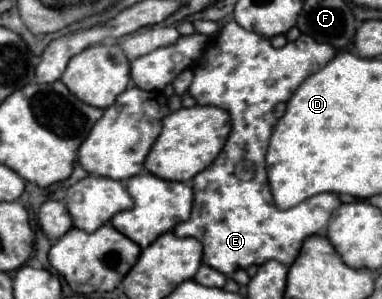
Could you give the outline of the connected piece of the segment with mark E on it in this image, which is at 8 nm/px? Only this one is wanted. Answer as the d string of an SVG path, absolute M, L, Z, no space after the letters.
M227 22L219 34L209 44L205 56L195 66L195 76L189 86L189 94L197 100L197 104L213 104L221 106L231 114L231 134L217 156L217 160L199 172L193 178L193 212L187 222L181 222L175 226L177 236L191 236L197 238L203 244L203 262L227 276L231 276L235 270L247 270L249 266L261 266L267 260L277 260L285 266L293 264L297 258L297 252L301 250L301 244L305 236L327 234L327 224L331 218L331 212L341 204L335 194L317 194L295 208L279 210L271 198L269 182L267 182L267 166L265 166L265 148L269 144L269 136L273 132L273 126L277 124L277 118L273 116L273 108L281 100L289 100L289 96L297 90L297 84L309 76L309 72L317 72L317 68L323 68L333 56L335 48L329 44L321 44L313 40L311 36L301 36L295 42L285 44L283 48L273 48L267 38L249 32L241 28L237 22Z

